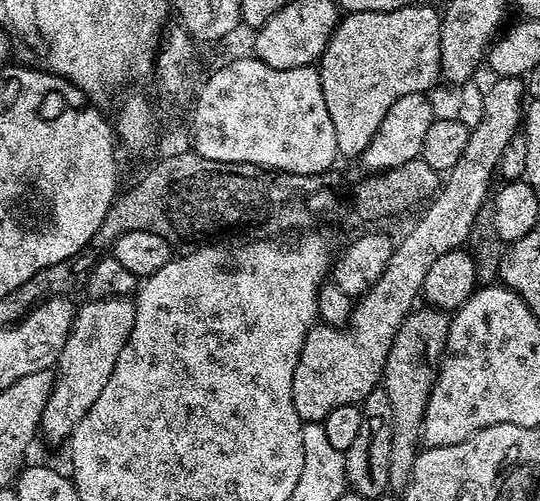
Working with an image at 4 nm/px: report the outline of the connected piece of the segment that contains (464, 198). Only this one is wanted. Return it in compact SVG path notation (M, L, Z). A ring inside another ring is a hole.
M498 77L484 89L484 115L480 123L470 130L468 147L464 147L456 167L445 174L440 188L432 200L421 210L422 218L411 227L395 244L394 253L388 259L388 267L384 267L384 275L363 297L357 298L356 304L350 310L350 319L345 327L335 327L318 323L311 328L304 339L304 347L300 351L300 359L292 375L292 403L296 407L298 417L304 423L321 423L336 407L358 405L366 400L372 390L379 388L382 379L382 368L388 359L388 351L392 347L392 339L396 339L396 331L400 331L400 323L404 323L406 314L415 308L419 300L422 284L428 276L432 263L453 249L463 248L472 231L473 221L482 204L488 201L491 194L490 180L498 173L500 157L504 147L514 135L519 133L524 121L524 81L519 77Z

